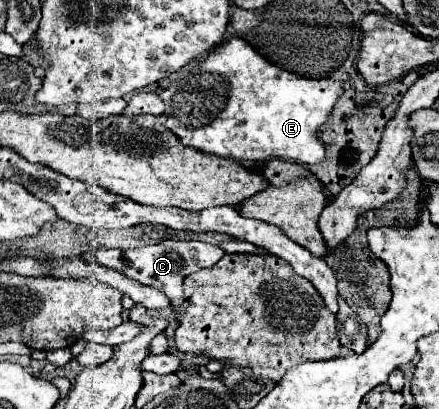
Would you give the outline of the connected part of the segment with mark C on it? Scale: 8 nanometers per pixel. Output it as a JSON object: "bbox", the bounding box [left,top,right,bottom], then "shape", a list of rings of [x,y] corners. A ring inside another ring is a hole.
{"bbox":[94,239,224,299],"shape":[[[164,239],[156,245],[144,245],[136,249],[98,249],[94,253],[96,261],[104,267],[116,269],[124,273],[130,279],[140,281],[142,285],[162,289],[168,299],[176,299],[182,295],[182,279],[194,271],[200,271],[204,267],[212,267],[220,261],[224,251],[218,245],[202,243],[202,241],[174,241],[174,239]]]}

